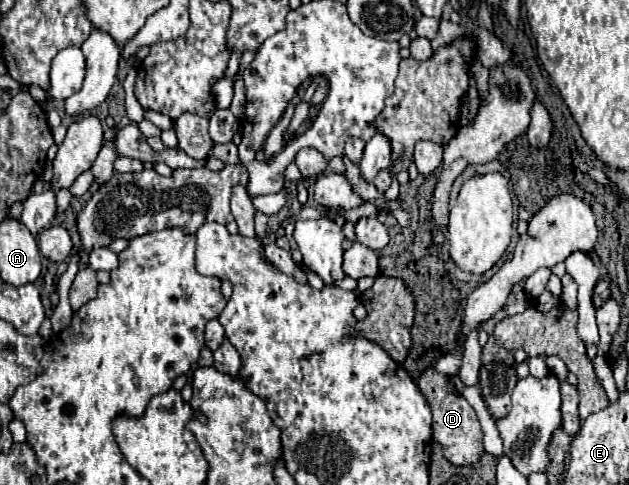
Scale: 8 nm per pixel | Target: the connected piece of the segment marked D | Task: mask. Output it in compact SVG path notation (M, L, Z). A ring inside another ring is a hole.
M430 367L420 375L418 389L424 395L424 399L428 401L430 409L432 409L432 437L434 437L434 441L438 441L444 447L444 457L452 465L460 465L460 467L476 463L478 455L484 451L480 423L478 423L478 417L476 417L474 409L456 391L450 377L442 375L434 367Z

